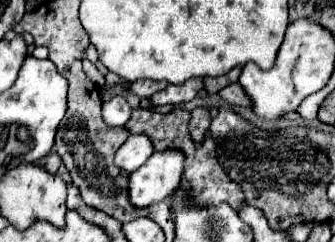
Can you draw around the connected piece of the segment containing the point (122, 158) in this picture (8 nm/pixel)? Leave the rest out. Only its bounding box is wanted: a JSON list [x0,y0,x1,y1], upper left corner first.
[115,135,153,173]

